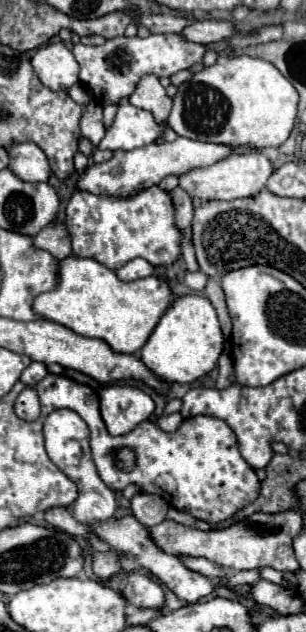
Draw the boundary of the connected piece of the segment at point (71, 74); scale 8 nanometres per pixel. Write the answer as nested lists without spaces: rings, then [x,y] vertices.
[[[48,43],[30,59],[42,85],[62,91],[78,83],[78,63],[64,43]]]

